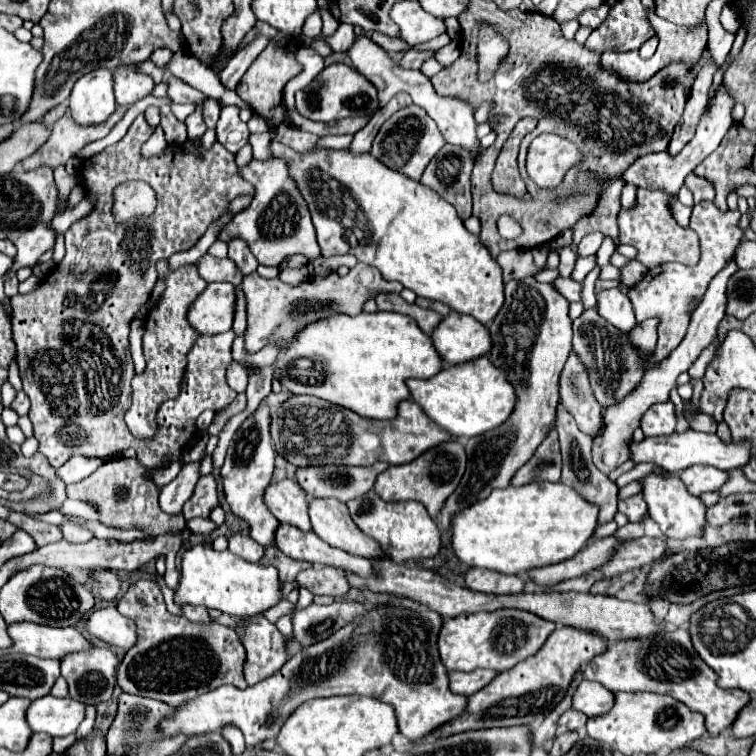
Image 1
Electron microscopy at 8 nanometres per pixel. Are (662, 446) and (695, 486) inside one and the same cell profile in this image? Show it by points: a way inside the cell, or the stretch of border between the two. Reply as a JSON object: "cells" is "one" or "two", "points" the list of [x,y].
{"cells":"two","points":[[679,474],[682,471],[684,471],[684,469],[689,469],[694,465],[712,466],[718,469],[726,470],[728,472]]}

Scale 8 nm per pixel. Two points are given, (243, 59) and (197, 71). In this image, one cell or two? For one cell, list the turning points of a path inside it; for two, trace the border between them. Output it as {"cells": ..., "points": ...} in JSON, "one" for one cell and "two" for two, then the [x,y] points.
{"cells":"two","points":[[219,74],[221,82],[228,89],[235,90]]}

